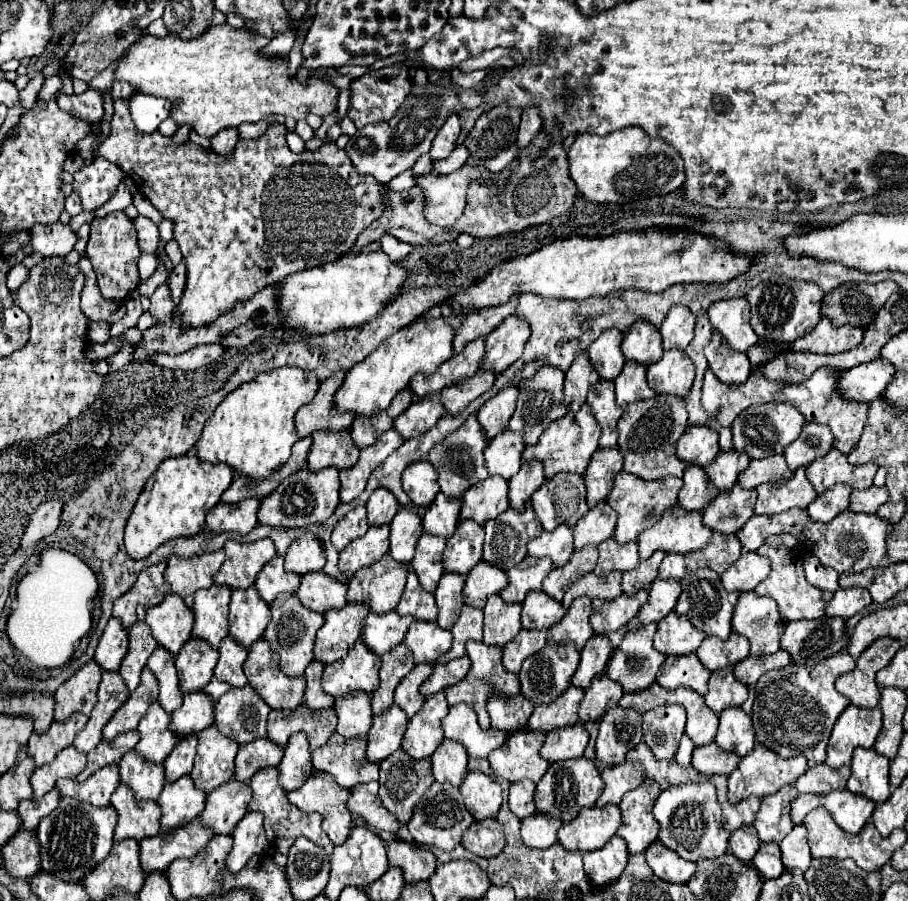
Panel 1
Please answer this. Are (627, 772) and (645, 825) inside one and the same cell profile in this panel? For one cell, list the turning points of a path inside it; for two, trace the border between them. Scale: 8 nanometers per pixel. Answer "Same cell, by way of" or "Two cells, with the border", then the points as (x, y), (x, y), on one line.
Two cells, with the border (619, 805), (620, 801), (622, 800), (622, 797), (624, 797), (626, 793), (632, 792), (632, 789), (637, 789), (644, 782), (645, 778)

